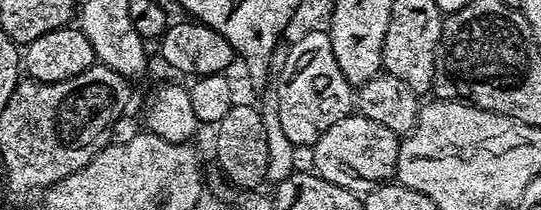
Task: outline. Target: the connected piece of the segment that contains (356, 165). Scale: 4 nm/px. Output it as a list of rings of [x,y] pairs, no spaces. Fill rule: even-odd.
[[[350,114],[330,130],[311,149],[312,164],[317,176],[326,178],[326,182],[334,182],[334,186],[342,186],[357,194],[367,194],[373,188],[387,184],[396,175],[400,140],[386,126],[378,122],[370,122],[370,118],[359,114]]]

